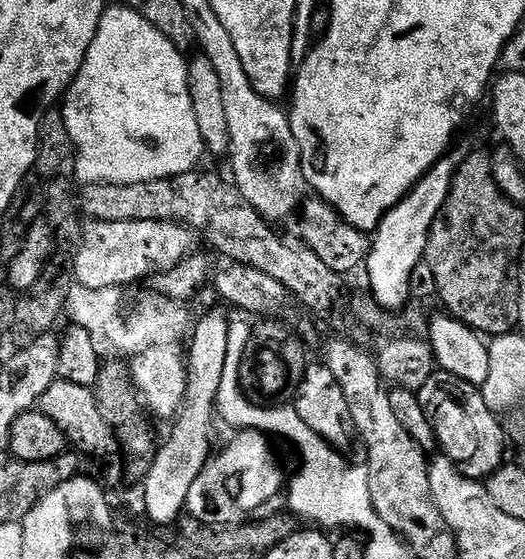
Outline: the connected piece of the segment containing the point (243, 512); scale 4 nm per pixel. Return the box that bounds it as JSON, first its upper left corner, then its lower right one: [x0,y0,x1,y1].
[186,430,281,526]

